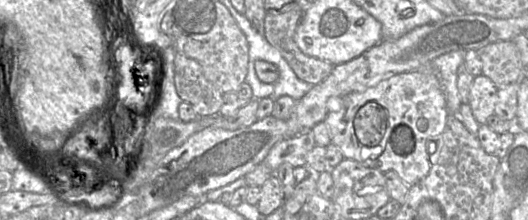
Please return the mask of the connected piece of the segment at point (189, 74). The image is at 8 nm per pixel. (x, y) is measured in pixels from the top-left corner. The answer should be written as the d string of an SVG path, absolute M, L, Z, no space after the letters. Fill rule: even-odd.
M177 53L174 60L174 81L178 96L193 107L198 117L219 113L223 93L206 79L196 60Z

